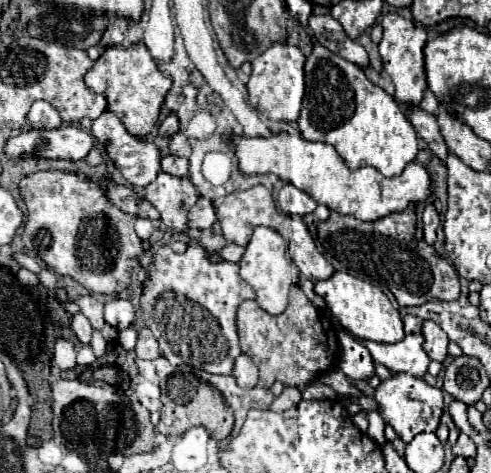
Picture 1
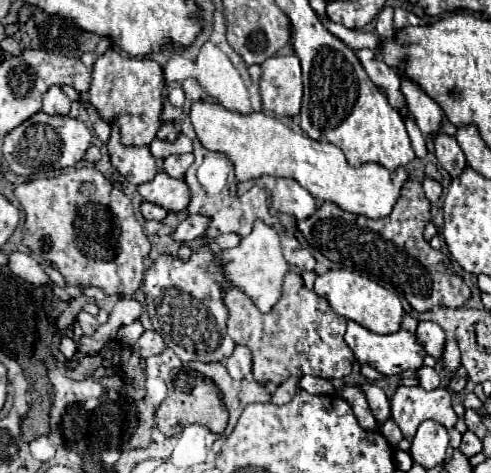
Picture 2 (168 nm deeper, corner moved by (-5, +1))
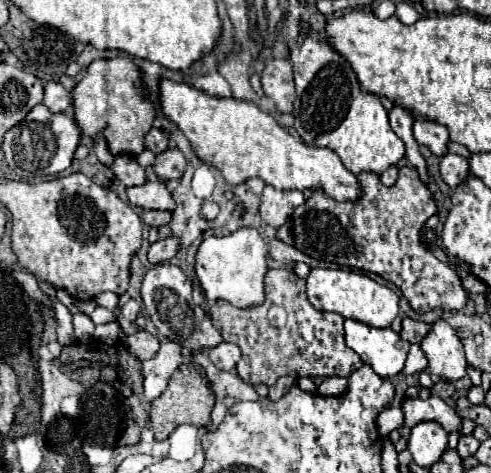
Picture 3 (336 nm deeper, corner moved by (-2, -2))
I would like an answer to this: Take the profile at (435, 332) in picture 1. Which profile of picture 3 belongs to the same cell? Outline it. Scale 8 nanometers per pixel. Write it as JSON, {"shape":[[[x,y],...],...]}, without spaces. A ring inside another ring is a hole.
{"shape":[[[404,318],[402,320],[402,332],[400,336],[404,340],[408,340],[410,344],[420,344],[420,340],[424,340],[424,336],[428,334],[428,324],[424,322],[416,322],[416,320],[410,320],[410,318]]]}

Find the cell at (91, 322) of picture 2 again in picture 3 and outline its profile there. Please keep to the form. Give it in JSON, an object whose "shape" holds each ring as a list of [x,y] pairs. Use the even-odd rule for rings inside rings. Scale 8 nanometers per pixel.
{"shape":[[[74,314],[74,334],[80,344],[88,344],[92,340],[94,322],[86,314]]]}

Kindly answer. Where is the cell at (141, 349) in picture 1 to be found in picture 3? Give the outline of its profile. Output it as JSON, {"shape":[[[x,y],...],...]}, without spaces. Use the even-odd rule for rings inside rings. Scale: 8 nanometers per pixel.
{"shape":[[[138,330],[136,334],[132,334],[132,336],[126,338],[126,346],[128,346],[130,354],[136,354],[136,358],[142,362],[142,360],[154,358],[154,356],[158,354],[160,342],[158,342],[158,338],[152,336],[150,332]]]}

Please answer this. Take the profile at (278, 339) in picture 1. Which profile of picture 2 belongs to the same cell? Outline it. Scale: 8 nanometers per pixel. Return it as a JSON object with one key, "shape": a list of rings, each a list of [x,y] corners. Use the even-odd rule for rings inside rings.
{"shape":[[[289,271],[283,277],[281,299],[277,301],[277,305],[269,313],[259,313],[259,309],[255,309],[255,305],[251,305],[251,301],[247,301],[247,297],[243,297],[243,293],[239,293],[239,289],[227,289],[223,303],[229,309],[229,319],[227,319],[229,337],[237,345],[249,347],[253,353],[253,377],[255,377],[255,381],[259,381],[259,383],[271,381],[275,385],[281,385],[291,375],[295,375],[295,377],[315,375],[315,377],[323,377],[323,379],[343,379],[351,373],[351,367],[355,363],[355,355],[351,353],[351,349],[347,347],[347,343],[343,339],[347,319],[339,317],[327,305],[327,301],[323,301],[323,297],[319,297],[315,291],[309,291],[303,285],[303,279],[297,271]]]}

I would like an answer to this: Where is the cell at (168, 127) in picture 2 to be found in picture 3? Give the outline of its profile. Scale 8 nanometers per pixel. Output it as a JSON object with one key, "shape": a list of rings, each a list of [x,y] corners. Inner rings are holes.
{"shape":[[[152,128],[148,134],[146,134],[146,148],[152,150],[154,154],[160,154],[168,148],[168,136],[160,130],[160,128]]]}

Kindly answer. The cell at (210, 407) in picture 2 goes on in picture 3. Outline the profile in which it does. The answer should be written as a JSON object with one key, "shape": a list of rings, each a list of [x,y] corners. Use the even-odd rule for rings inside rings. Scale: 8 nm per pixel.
{"shape":[[[192,362],[182,364],[180,368],[174,370],[164,394],[152,402],[150,424],[152,424],[156,440],[166,440],[180,424],[194,424],[198,428],[208,428],[212,424],[210,412],[214,408],[214,402],[216,402],[216,398],[212,396],[212,390],[208,386],[208,380],[202,374],[202,370],[198,370],[196,364],[192,364]]]}

